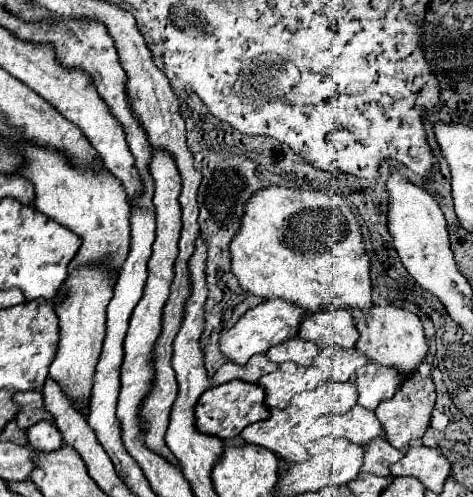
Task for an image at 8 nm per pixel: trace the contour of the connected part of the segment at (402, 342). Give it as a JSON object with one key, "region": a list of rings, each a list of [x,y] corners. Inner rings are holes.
{"region":[[[372,304],[370,310],[358,310],[352,308],[350,314],[354,316],[356,328],[360,332],[360,338],[356,342],[356,350],[364,352],[368,360],[382,364],[382,366],[396,366],[404,376],[410,376],[416,372],[416,366],[424,360],[426,356],[426,338],[422,332],[422,322],[420,318],[404,308],[398,308],[394,304]]]}

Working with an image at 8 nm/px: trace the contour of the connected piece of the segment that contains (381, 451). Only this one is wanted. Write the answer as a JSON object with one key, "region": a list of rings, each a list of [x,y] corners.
{"region":[[[376,438],[376,440],[372,440],[372,444],[366,446],[362,472],[372,472],[376,476],[388,476],[390,474],[388,466],[396,464],[402,458],[404,458],[404,454],[400,450],[394,450],[388,444],[388,440]]]}

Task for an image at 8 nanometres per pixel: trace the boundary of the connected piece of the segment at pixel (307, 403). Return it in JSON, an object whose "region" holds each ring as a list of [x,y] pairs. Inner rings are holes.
{"region":[[[326,382],[312,392],[302,392],[292,398],[292,406],[302,412],[322,416],[328,412],[346,412],[358,400],[358,390],[352,382]]]}

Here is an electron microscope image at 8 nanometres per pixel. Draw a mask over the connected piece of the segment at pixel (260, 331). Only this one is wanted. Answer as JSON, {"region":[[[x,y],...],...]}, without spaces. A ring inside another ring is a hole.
{"region":[[[264,300],[262,304],[250,308],[222,338],[220,338],[220,352],[226,360],[244,366],[250,356],[266,354],[268,348],[290,340],[298,334],[300,320],[304,318],[304,310],[292,302],[284,300]]]}

